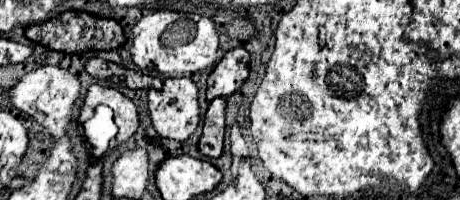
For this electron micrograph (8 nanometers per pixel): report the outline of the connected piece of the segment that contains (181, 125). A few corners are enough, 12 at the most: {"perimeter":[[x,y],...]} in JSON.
{"perimeter":[[165,79],[149,89],[161,137],[185,141],[199,125],[197,85]]}

